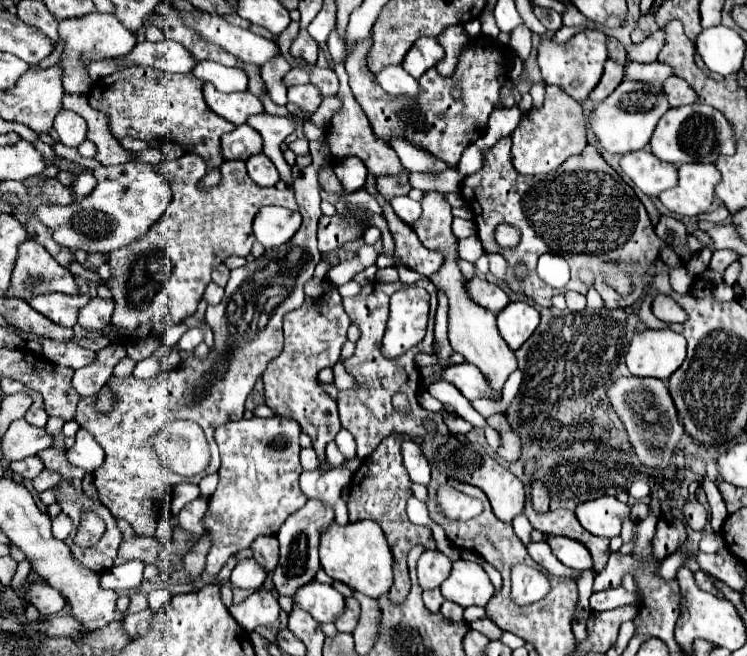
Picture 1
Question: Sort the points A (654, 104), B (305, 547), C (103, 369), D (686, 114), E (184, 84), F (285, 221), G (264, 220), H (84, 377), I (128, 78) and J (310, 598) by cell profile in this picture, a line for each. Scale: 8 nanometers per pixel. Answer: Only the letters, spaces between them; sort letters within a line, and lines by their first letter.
A
B
C H
D
E I
F G
J

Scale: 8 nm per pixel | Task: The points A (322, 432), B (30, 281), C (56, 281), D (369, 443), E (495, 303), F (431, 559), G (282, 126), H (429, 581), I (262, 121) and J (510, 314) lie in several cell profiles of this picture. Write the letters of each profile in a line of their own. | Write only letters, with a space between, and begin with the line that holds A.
A
B C
D
E
F H
G I
J

